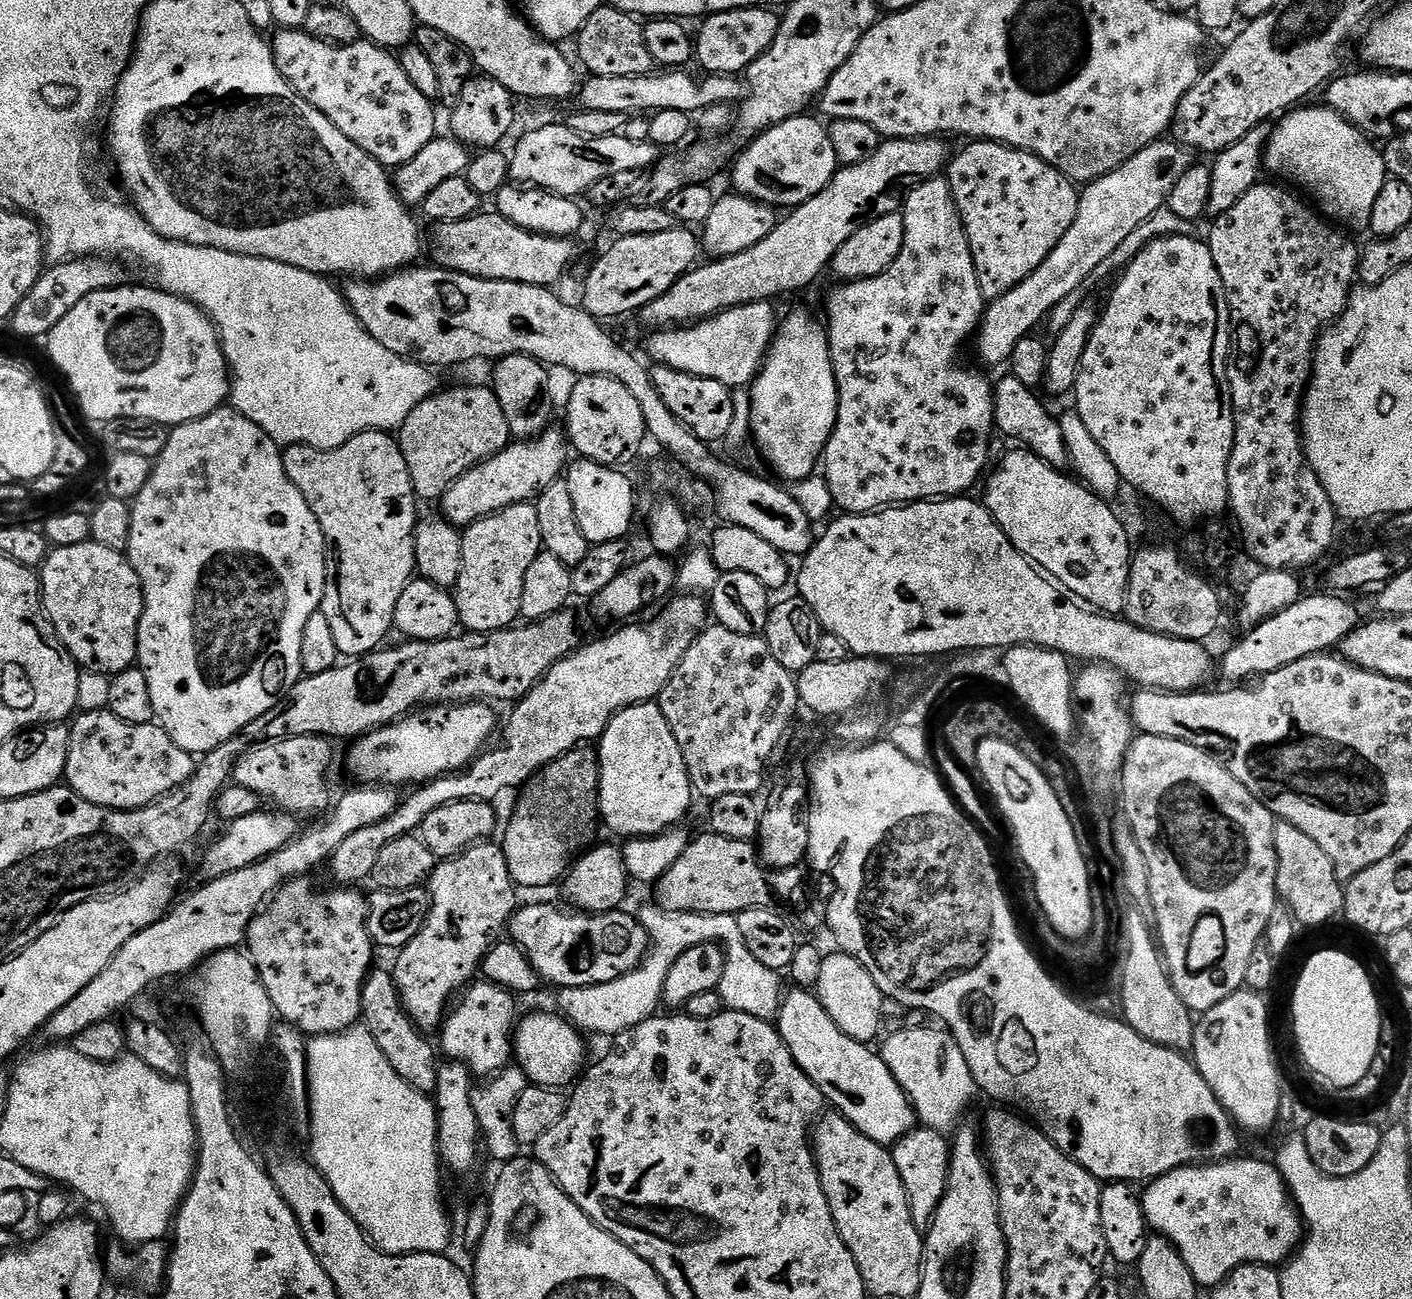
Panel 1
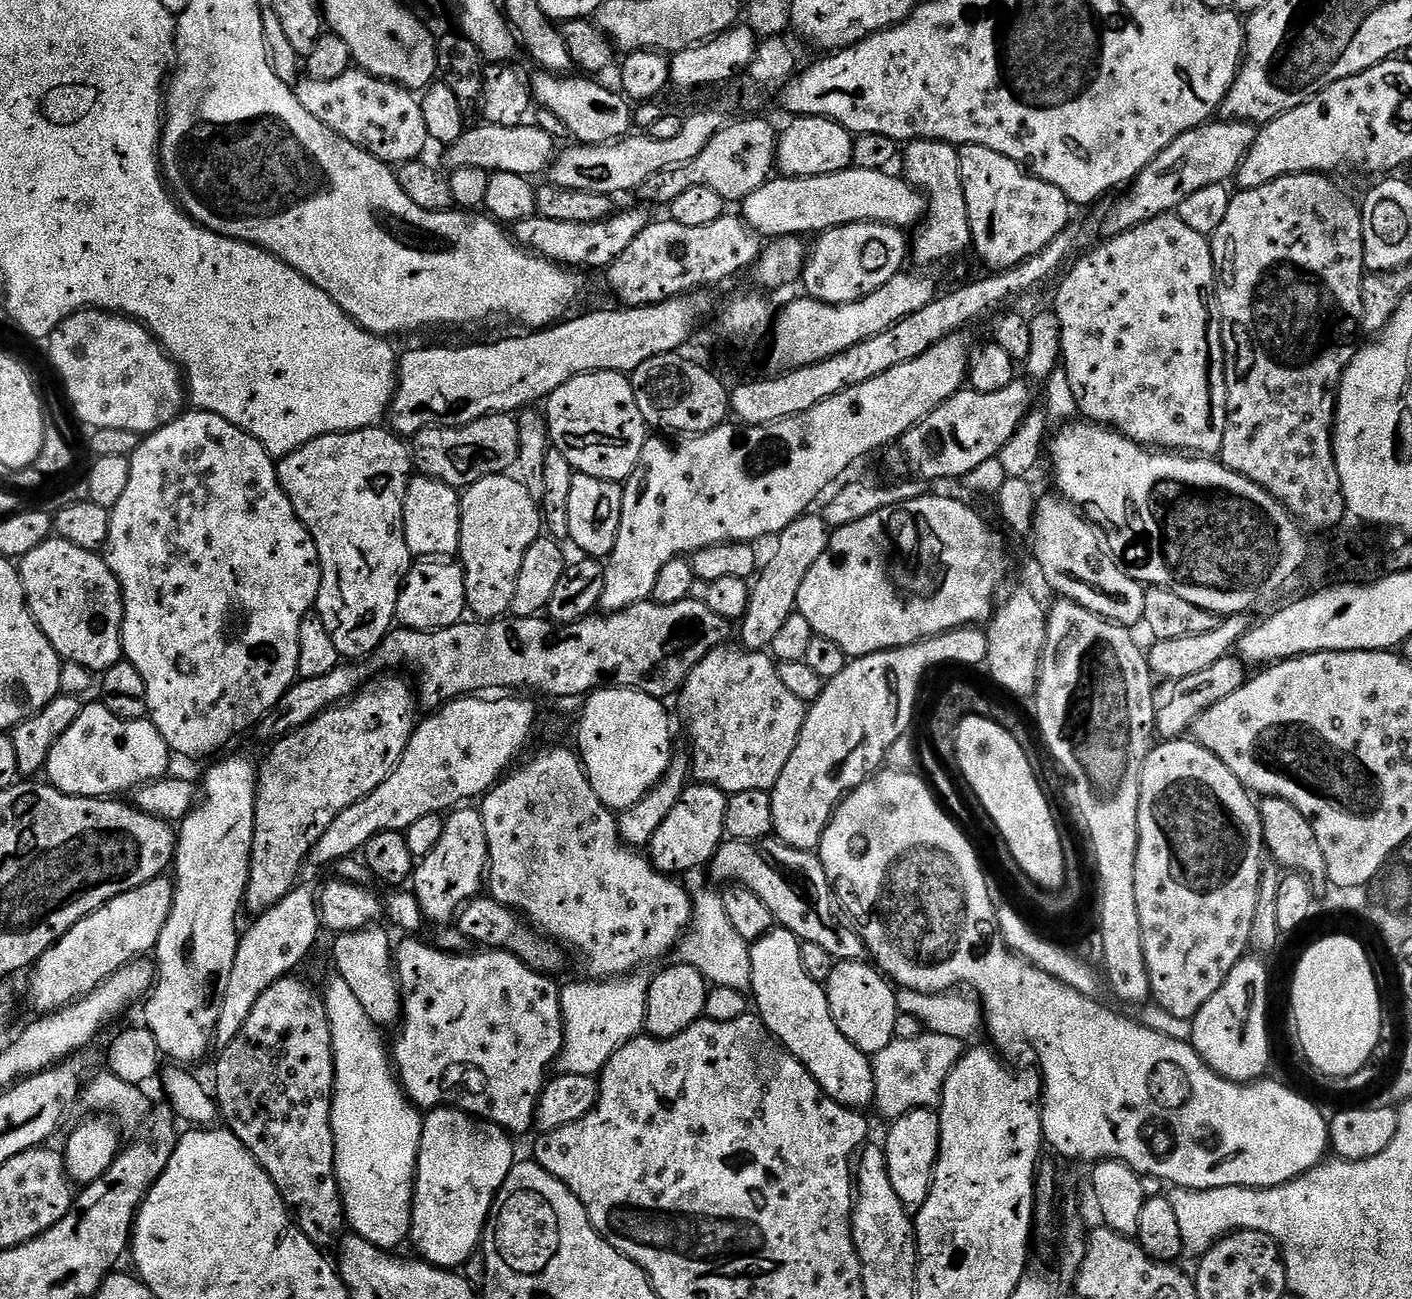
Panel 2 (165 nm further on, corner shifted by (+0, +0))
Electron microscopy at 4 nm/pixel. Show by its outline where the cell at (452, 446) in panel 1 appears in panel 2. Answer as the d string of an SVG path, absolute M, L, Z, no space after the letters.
M511 415L483 416L461 428L427 428L411 437L410 451L415 471L463 490L487 476L498 476L517 467L519 426Z

